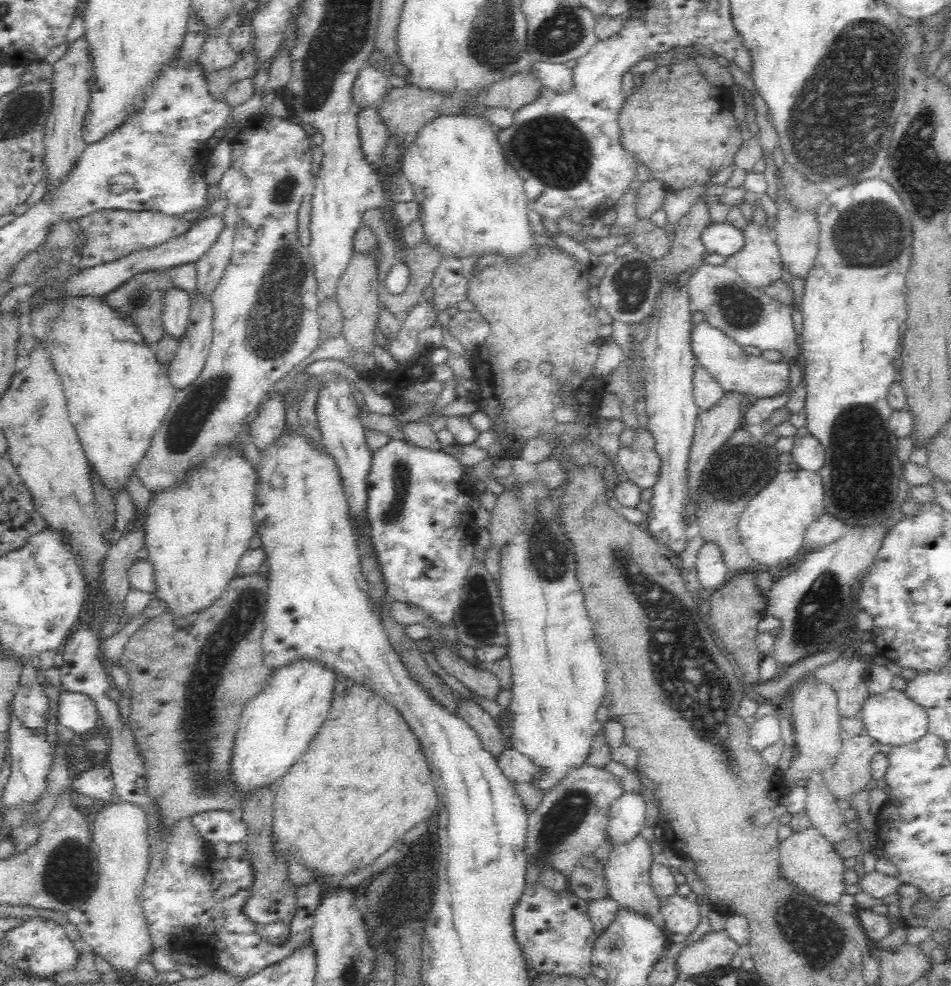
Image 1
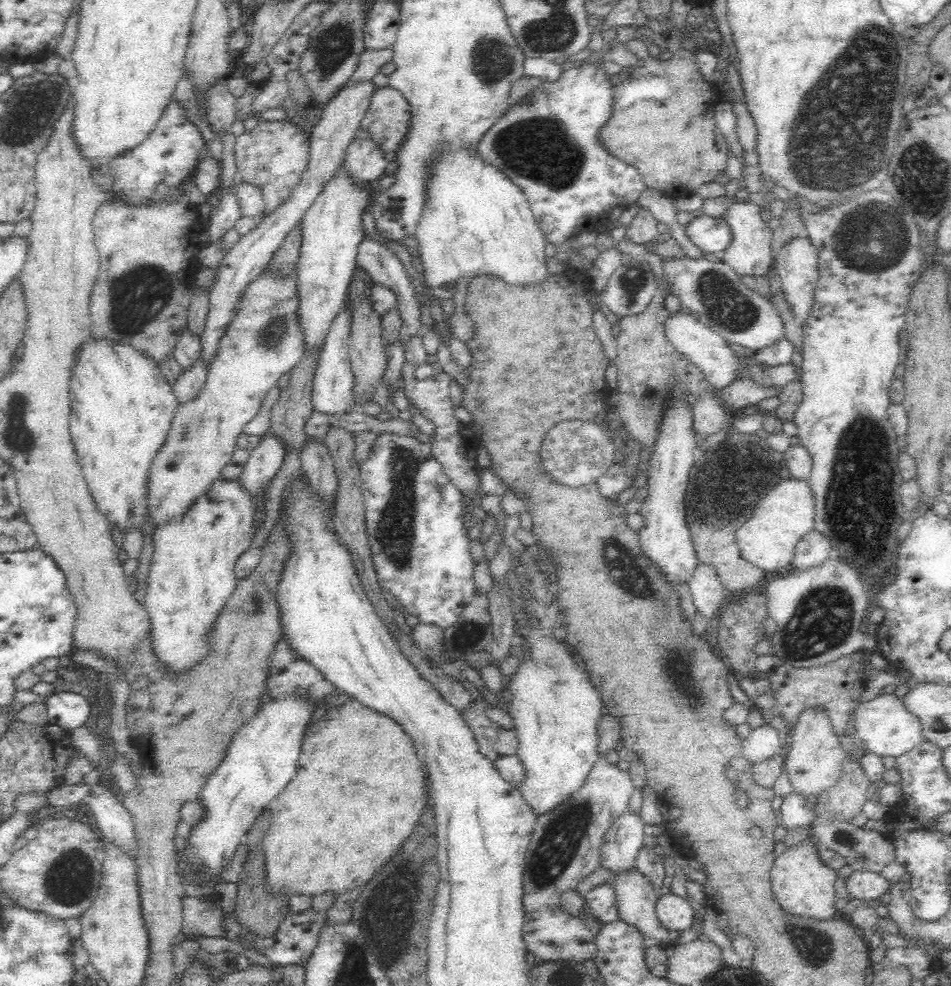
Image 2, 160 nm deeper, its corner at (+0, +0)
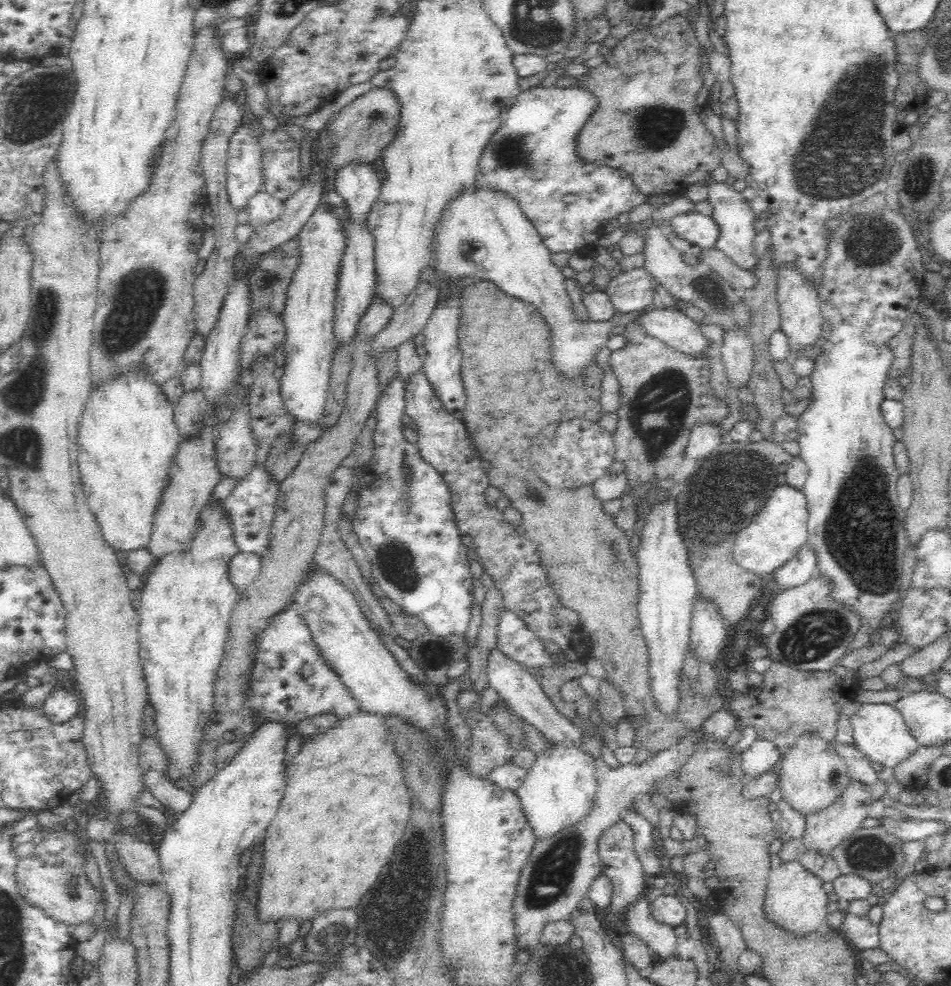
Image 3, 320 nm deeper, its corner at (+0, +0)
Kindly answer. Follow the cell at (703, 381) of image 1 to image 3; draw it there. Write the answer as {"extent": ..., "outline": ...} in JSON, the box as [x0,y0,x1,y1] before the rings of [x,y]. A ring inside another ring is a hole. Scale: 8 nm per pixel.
{"extent":[685,422,723,460],"outline":[[[696,422],[692,425],[685,455],[700,460],[720,444],[723,444],[720,423]]]}

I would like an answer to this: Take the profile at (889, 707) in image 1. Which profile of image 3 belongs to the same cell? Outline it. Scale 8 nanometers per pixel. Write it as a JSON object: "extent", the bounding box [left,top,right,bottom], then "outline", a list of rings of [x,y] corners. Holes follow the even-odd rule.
{"extent":[849,704,921,768],"outline":[[[861,704],[860,708],[849,716],[849,722],[853,730],[853,745],[860,749],[868,760],[883,767],[894,768],[905,758],[912,756],[921,745],[910,733],[908,723],[894,704]]]}

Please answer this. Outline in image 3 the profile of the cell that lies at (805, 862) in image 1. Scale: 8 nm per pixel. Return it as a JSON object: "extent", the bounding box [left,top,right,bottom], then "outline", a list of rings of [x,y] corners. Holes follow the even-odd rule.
{"extent":[764,859,828,933],"outline":[[[799,859],[781,863],[776,870],[770,870],[764,904],[766,917],[792,933],[816,931],[822,922],[826,922],[828,914],[828,896],[822,885],[822,878],[807,870]]]}

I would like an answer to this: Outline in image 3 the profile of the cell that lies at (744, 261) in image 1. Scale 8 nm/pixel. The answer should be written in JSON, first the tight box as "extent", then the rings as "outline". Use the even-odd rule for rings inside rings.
{"extent":[706,177,760,270],"outline":[[[709,177],[706,182],[706,187],[710,189],[708,194],[708,201],[714,207],[711,217],[716,220],[718,227],[720,227],[720,238],[716,242],[716,248],[721,250],[728,258],[731,258],[740,268],[751,270],[753,266],[758,264],[760,256],[754,254],[756,248],[754,248],[754,236],[758,236],[756,228],[754,228],[754,222],[756,222],[756,212],[752,210],[750,201],[746,200],[740,191],[732,189],[728,186],[726,181],[718,182],[712,177]]]}

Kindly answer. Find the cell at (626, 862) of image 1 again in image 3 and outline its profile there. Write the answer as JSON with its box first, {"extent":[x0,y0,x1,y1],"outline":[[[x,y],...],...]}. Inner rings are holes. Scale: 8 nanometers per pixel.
{"extent":[619,888,676,960],"outline":[[[645,888],[634,902],[626,905],[619,915],[620,931],[636,935],[655,952],[657,960],[666,960],[676,956],[676,937],[674,927],[658,922],[652,916],[650,902],[646,898]]]}

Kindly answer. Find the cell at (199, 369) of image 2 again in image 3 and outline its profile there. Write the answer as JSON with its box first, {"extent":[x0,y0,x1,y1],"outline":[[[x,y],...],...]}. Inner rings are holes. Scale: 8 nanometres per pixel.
{"extent":[173,386,207,436],"outline":[[[201,386],[184,389],[173,411],[180,436],[194,434],[194,426],[198,426],[207,407],[207,399]]]}

